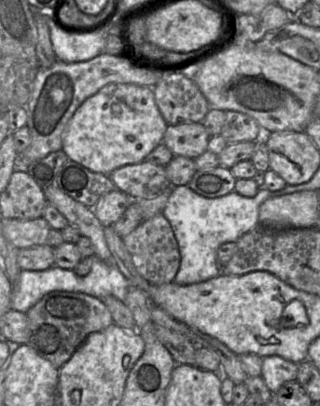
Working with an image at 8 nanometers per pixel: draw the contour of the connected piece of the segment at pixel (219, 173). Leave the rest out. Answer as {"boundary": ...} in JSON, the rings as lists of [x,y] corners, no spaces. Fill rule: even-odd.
{"boundary":[[[218,165],[212,169],[197,170],[188,186],[206,198],[216,198],[234,191],[236,178],[231,170]]]}

